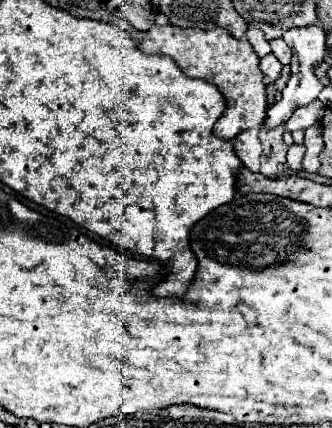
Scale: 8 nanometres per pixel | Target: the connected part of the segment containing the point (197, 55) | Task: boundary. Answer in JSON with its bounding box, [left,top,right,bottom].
[139,25,267,139]

